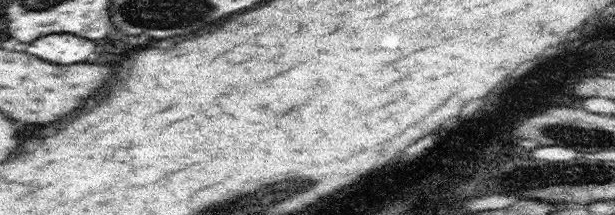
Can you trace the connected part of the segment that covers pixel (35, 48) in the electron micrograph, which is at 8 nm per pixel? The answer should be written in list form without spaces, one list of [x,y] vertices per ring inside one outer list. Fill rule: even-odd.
[[[52,33],[40,37],[38,41],[28,43],[24,51],[50,63],[70,65],[70,63],[84,61],[94,51],[94,41],[84,37],[82,39],[74,37],[72,33]]]

